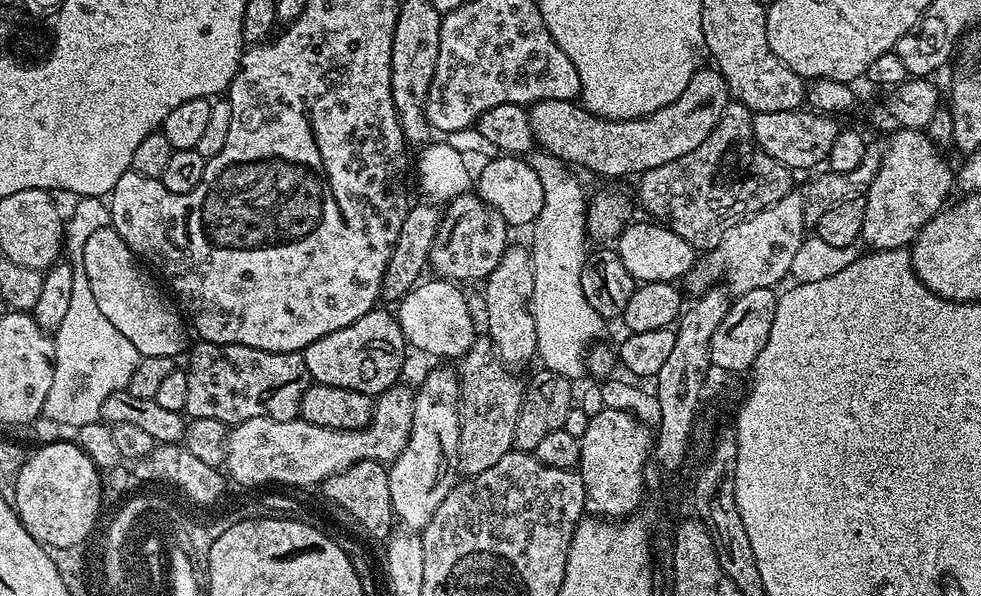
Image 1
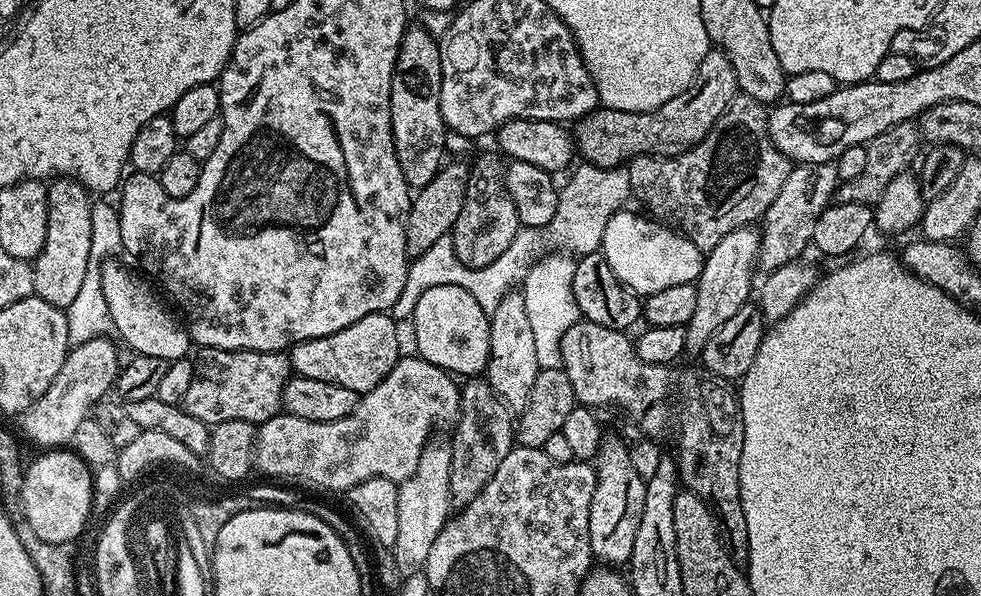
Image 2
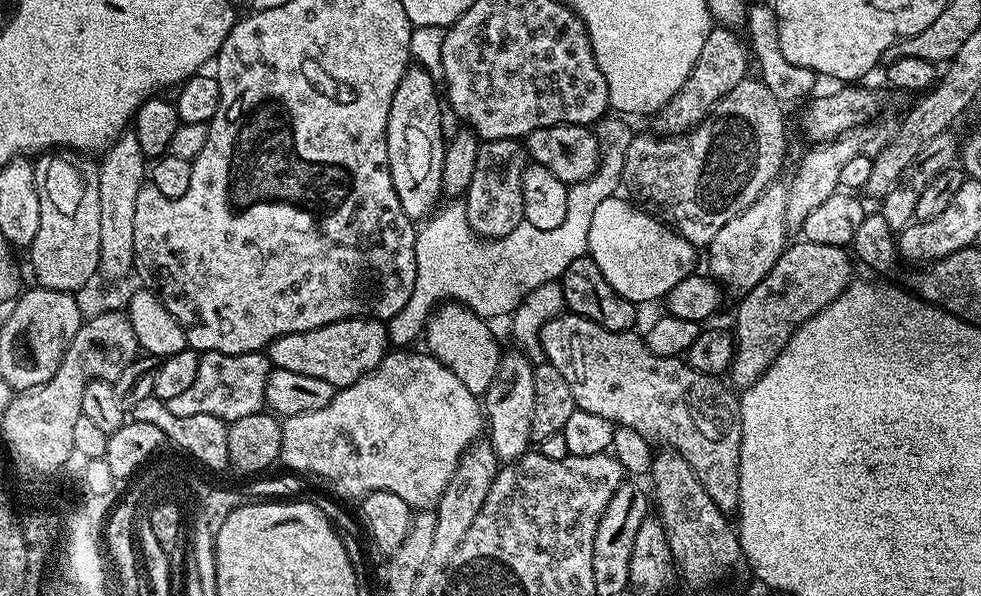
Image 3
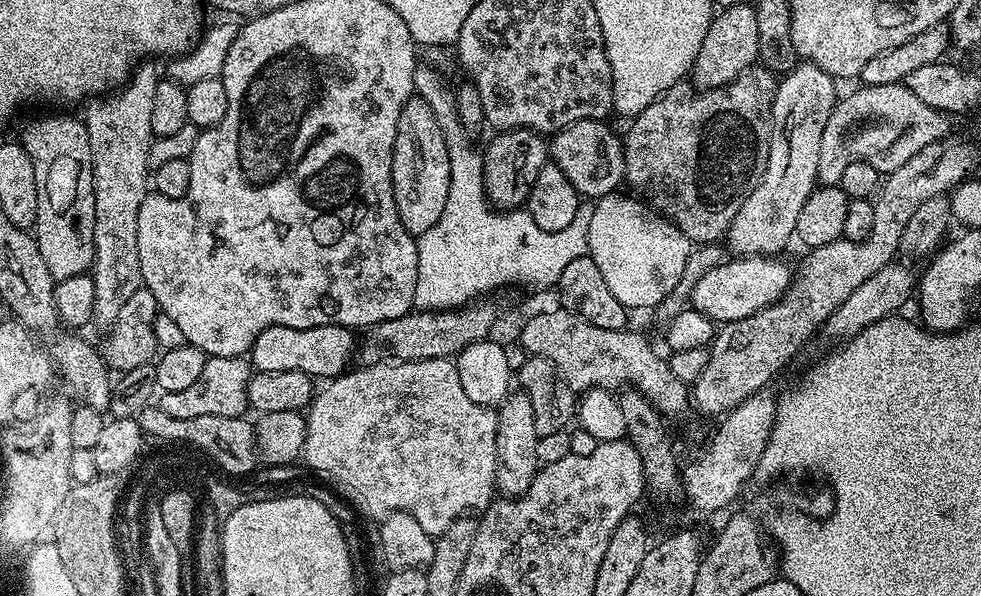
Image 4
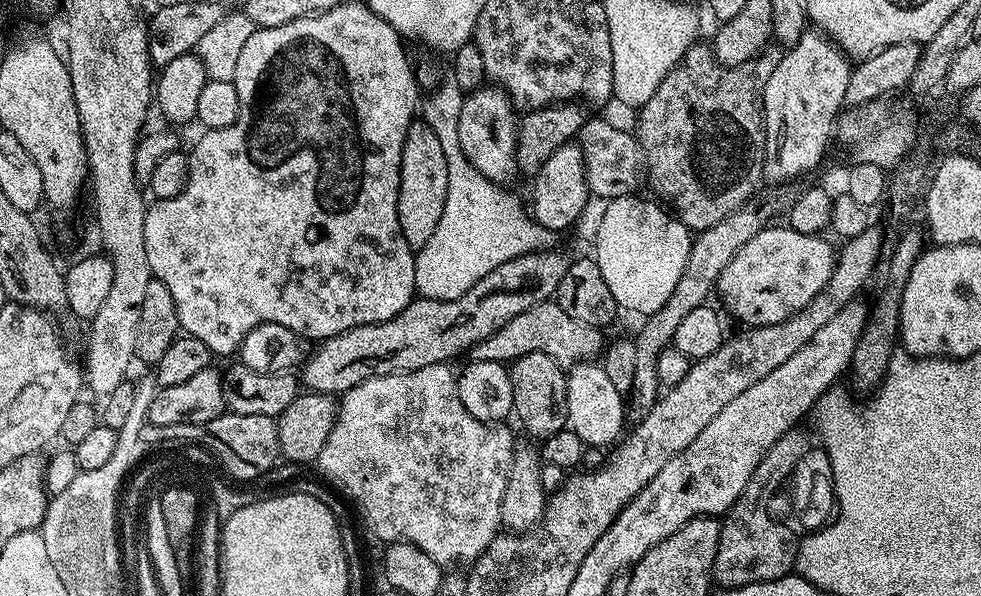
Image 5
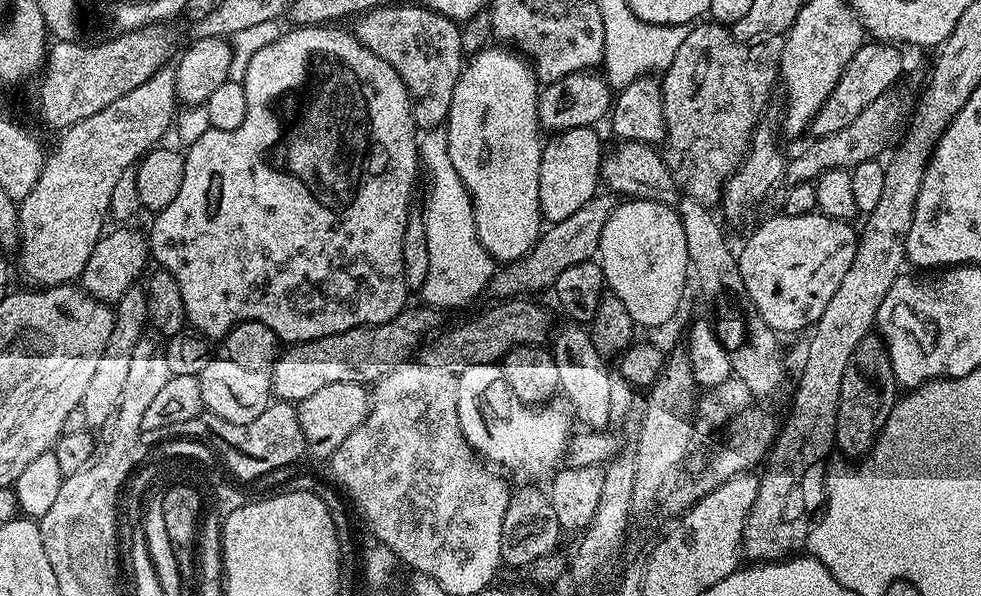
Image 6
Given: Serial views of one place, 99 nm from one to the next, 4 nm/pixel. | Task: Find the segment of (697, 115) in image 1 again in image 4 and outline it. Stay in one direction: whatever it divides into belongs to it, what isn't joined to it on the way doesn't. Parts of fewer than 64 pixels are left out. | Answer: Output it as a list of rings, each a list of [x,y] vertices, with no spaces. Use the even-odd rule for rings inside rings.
[[[737,2],[728,8],[720,8],[713,15],[710,22],[710,30],[706,30],[706,38],[702,38],[702,47],[698,50],[698,58],[692,64],[690,80],[693,80],[697,84],[695,87],[700,90],[721,88],[730,82],[734,82],[734,78],[738,78],[738,74],[742,74],[748,68],[753,67],[759,59],[758,27],[755,7],[751,3],[743,4],[743,2]]]

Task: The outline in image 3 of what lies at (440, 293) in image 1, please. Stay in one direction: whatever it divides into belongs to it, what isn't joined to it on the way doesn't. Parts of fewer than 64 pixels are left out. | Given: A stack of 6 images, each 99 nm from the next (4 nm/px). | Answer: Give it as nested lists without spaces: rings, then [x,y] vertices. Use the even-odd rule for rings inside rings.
[[[445,302],[429,316],[426,325],[427,351],[442,361],[456,375],[458,382],[462,382],[462,386],[466,386],[466,390],[470,390],[478,398],[483,397],[494,382],[502,355],[502,348],[496,345],[488,324],[485,317],[468,311],[464,305]]]

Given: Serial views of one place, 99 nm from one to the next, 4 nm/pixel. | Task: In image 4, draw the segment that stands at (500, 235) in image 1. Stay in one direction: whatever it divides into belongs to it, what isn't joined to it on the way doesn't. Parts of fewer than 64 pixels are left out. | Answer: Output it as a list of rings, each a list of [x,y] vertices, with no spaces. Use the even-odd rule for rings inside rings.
[[[509,128],[495,133],[496,136],[488,144],[488,149],[483,149],[484,158],[484,193],[488,195],[489,204],[500,210],[516,210],[527,205],[528,195],[542,171],[542,166],[549,163],[549,141],[541,133],[533,132],[530,128]]]

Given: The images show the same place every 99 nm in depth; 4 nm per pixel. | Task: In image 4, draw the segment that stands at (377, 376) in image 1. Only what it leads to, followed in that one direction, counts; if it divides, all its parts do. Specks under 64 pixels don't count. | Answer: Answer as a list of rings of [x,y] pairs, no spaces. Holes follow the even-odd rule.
[[[337,324],[314,326],[313,328],[291,328],[290,326],[270,326],[258,334],[250,353],[250,363],[257,372],[274,370],[298,370],[313,378],[335,378],[349,367],[358,348],[358,340],[353,329]]]

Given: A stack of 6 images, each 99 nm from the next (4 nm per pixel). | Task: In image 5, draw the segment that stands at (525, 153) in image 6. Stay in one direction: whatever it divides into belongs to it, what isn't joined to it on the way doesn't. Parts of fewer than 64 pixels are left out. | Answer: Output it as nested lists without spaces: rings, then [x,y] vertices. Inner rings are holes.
[[[481,86],[465,95],[462,114],[458,118],[458,142],[462,146],[462,154],[474,166],[474,170],[478,170],[486,178],[505,182],[518,172],[517,127],[518,116],[508,95],[495,86]]]

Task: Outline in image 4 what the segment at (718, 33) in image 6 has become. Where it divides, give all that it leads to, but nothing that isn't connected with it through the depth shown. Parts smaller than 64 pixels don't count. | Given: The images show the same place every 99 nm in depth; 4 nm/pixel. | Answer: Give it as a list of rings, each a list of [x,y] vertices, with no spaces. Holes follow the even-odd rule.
[[[753,66],[738,74],[734,82],[721,88],[706,88],[692,93],[684,92],[685,85],[679,83],[663,92],[629,123],[632,125],[628,133],[623,133],[627,187],[632,187],[629,189],[643,203],[671,220],[689,242],[702,245],[719,241],[727,233],[734,214],[738,214],[742,202],[750,198],[754,186],[758,186],[766,170],[776,86],[771,69]]]

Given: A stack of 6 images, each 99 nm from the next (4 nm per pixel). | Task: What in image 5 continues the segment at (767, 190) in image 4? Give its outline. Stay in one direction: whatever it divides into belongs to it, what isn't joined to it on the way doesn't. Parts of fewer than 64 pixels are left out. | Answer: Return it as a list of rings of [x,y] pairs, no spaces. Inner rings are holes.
[[[805,30],[798,38],[796,45],[789,47],[777,59],[774,74],[766,82],[764,91],[764,133],[766,146],[764,147],[764,175],[765,181],[776,186],[784,186],[788,180],[796,180],[807,172],[815,170],[823,160],[824,151],[828,148],[828,139],[834,136],[836,121],[845,107],[846,82],[850,82],[853,65],[849,57],[845,56],[823,32],[819,30]]]

